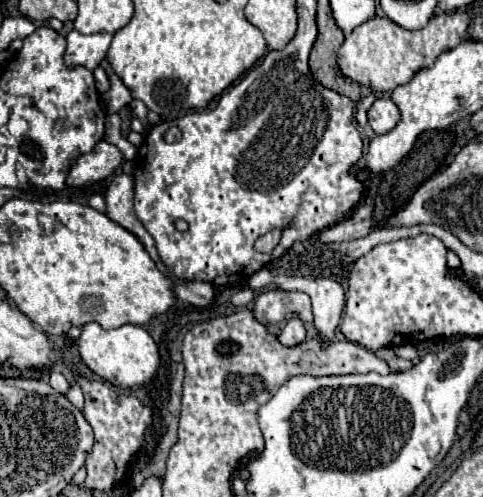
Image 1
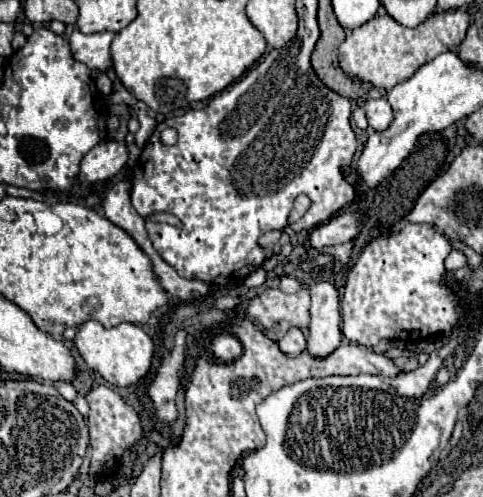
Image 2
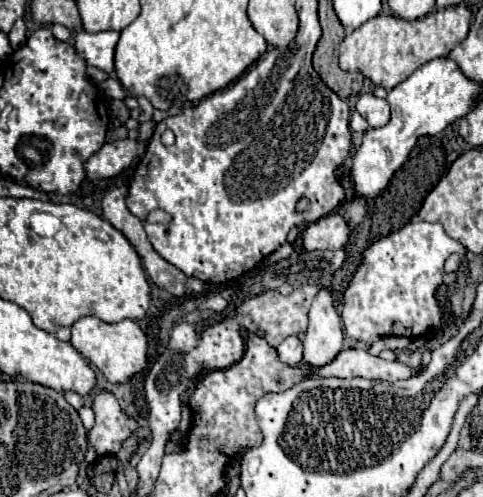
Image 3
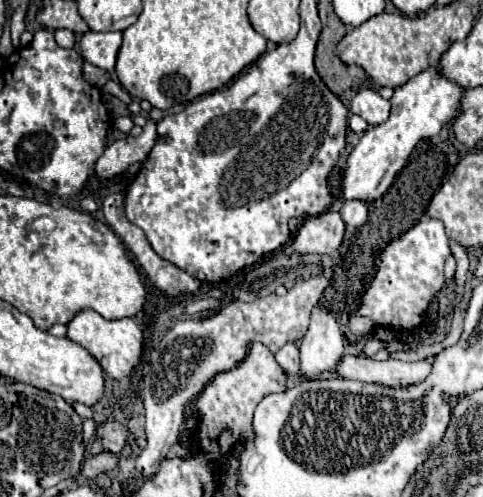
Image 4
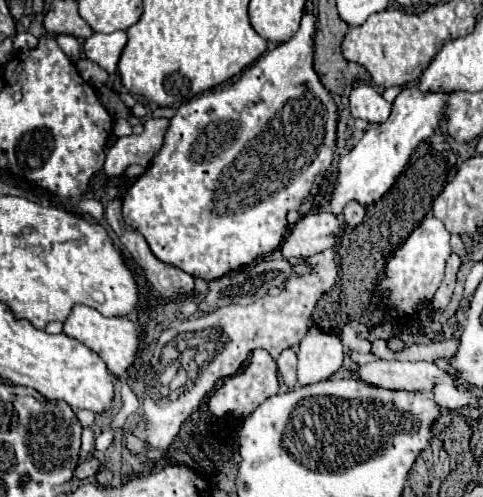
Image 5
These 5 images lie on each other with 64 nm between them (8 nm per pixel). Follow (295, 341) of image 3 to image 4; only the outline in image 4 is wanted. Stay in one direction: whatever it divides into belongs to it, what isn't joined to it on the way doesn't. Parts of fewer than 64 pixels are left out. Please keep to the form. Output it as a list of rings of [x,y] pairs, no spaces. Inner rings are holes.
[[[286,344],[284,348],[280,348],[276,352],[276,362],[282,366],[282,370],[288,374],[288,376],[296,376],[298,374],[298,346],[296,344]]]

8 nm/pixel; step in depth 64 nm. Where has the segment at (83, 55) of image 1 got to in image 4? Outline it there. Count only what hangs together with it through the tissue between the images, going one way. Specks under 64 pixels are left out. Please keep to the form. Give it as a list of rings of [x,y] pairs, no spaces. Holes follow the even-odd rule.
[[[86,32],[80,38],[80,54],[86,62],[106,72],[114,72],[120,44],[122,32]]]

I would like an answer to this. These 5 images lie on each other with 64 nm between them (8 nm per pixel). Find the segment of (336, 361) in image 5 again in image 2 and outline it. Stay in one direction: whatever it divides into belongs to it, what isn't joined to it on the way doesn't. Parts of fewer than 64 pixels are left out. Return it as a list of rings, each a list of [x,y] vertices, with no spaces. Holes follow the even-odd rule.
[[[318,282],[308,286],[312,294],[310,306],[310,328],[306,350],[316,358],[330,356],[342,344],[338,290],[330,282]]]

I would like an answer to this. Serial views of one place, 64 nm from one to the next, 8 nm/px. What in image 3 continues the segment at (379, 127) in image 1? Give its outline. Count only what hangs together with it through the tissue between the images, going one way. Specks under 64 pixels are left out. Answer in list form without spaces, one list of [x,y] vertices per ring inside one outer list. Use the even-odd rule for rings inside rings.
[[[372,92],[368,94],[360,94],[358,102],[356,102],[356,112],[360,112],[360,116],[374,128],[378,126],[384,126],[388,120],[390,120],[390,108],[388,108],[388,102],[374,96]]]

